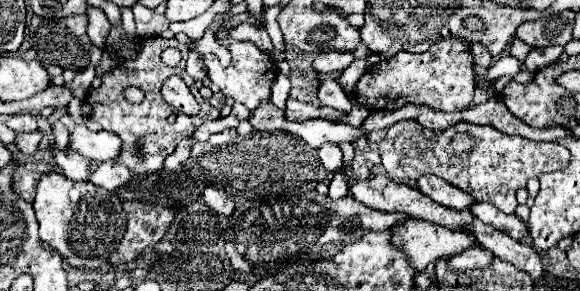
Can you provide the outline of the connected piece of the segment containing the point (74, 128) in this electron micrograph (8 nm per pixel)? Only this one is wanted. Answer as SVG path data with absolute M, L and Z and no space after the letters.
M64 116L62 124L68 128L70 134L68 146L80 156L94 162L106 162L118 156L122 140L114 132L106 132L106 130L92 132L86 128L82 120L74 120L70 116Z

